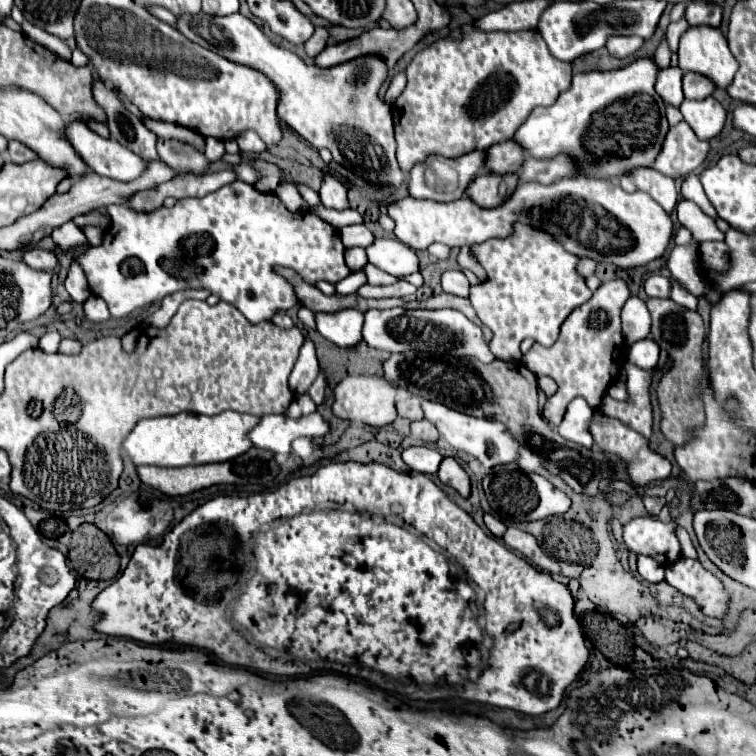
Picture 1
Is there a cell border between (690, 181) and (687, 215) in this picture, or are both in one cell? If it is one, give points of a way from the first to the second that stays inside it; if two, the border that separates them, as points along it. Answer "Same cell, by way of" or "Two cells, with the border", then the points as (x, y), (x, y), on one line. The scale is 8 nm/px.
Two cells, with the border (682, 199), (691, 200), (692, 202), (695, 202), (706, 214), (708, 214), (708, 216), (711, 216), (715, 219)

